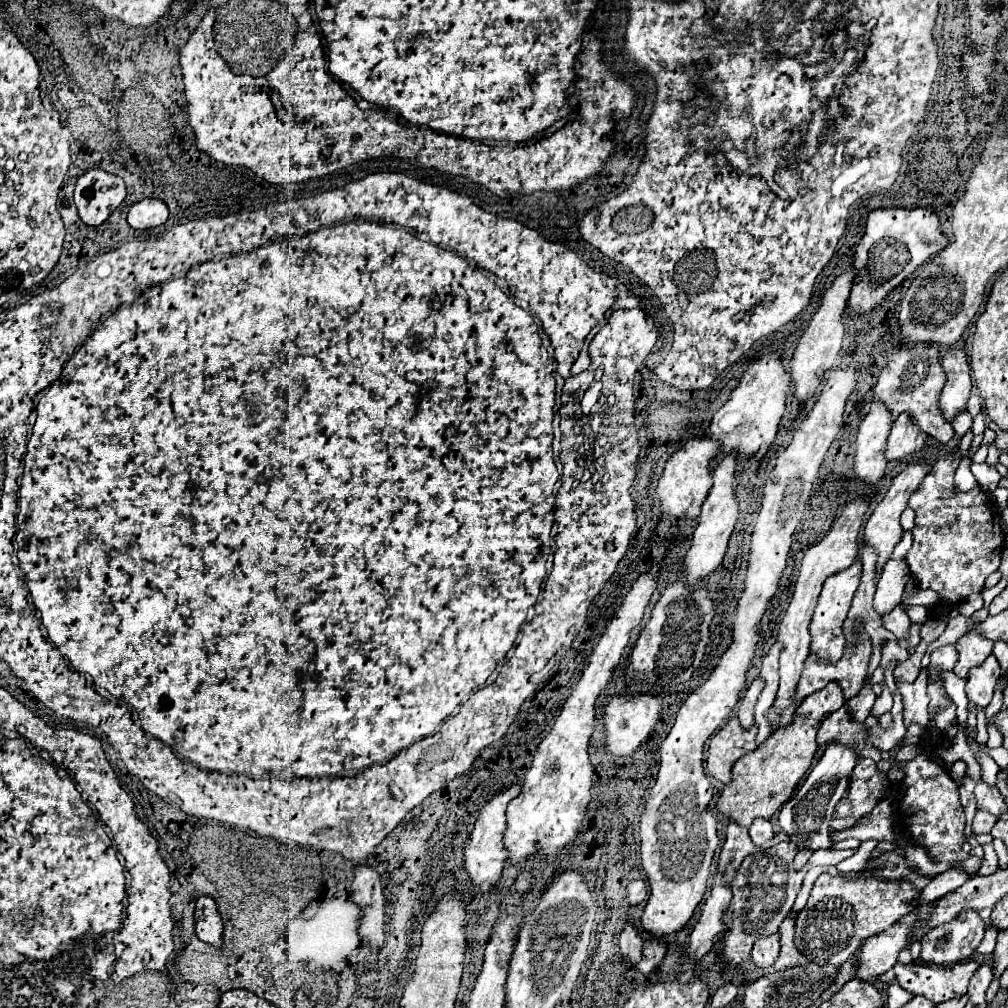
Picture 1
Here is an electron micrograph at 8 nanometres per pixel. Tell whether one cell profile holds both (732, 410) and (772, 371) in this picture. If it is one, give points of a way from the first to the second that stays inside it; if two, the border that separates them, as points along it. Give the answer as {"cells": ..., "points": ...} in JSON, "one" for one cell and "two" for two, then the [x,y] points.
{"cells":"one","points":[[750,390]]}

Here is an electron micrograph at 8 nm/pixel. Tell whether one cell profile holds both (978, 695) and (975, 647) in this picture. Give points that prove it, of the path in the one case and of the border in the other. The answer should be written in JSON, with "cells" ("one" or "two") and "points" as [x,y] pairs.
{"cells":"two","points":[[966,678],[968,677],[969,671],[972,668],[981,666],[993,654]]}

